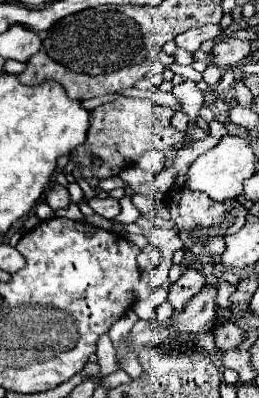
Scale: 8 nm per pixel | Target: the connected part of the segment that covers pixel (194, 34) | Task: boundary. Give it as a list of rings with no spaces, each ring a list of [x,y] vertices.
[[[209,24],[209,26],[203,26],[203,28],[191,28],[183,34],[179,34],[175,38],[177,46],[187,50],[187,52],[195,52],[199,50],[199,46],[205,42],[205,40],[211,40],[215,36],[219,36],[223,32],[223,28],[219,24]]]

